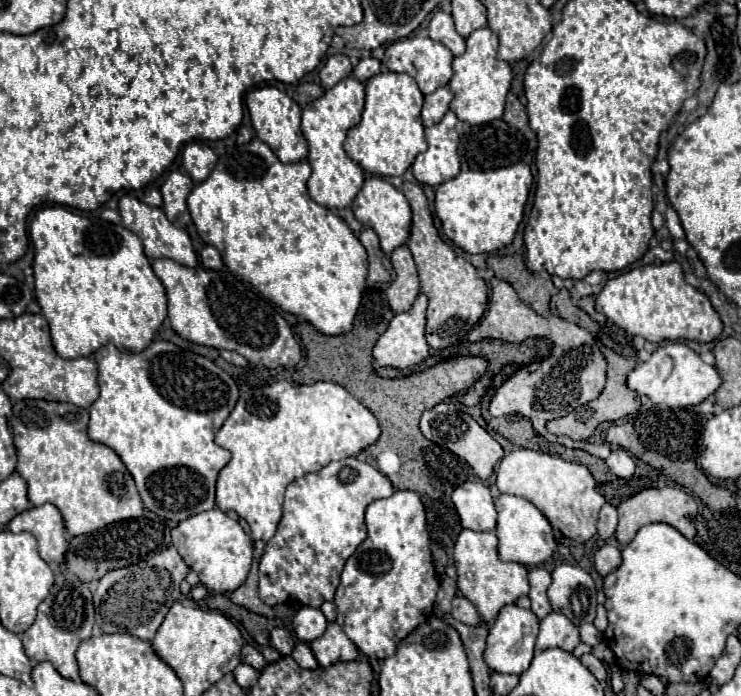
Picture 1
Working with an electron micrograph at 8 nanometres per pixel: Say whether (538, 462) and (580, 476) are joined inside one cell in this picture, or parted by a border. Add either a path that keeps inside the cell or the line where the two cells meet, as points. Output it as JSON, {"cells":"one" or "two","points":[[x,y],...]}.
{"cells":"one","points":[[559,471]]}

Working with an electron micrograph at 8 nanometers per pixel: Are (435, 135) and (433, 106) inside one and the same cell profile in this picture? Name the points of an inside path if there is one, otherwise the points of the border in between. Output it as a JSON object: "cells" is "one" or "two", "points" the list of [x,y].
{"cells":"two","points":[[411,167],[414,159],[427,149],[425,128],[440,123],[449,110]]}

